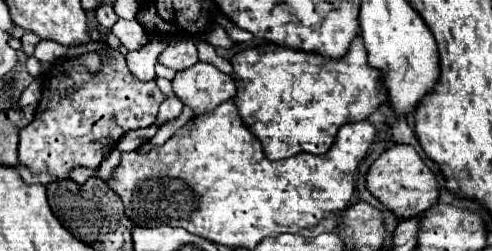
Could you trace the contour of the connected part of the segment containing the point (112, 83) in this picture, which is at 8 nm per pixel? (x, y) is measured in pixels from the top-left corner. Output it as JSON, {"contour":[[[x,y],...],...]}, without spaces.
{"contour":[[[102,53],[102,69],[98,75],[92,75],[88,69],[76,65],[72,59],[62,57],[58,63],[54,63],[52,71],[46,73],[44,79],[44,91],[56,91],[56,111],[50,107],[38,107],[34,121],[28,123],[22,131],[20,131],[20,145],[18,145],[18,157],[20,163],[30,171],[30,173],[48,173],[52,177],[56,177],[58,181],[68,179],[70,173],[78,167],[86,167],[86,169],[98,169],[102,159],[106,157],[106,149],[114,151],[116,143],[120,141],[120,137],[124,137],[124,133],[132,131],[132,129],[140,129],[140,127],[148,127],[152,125],[152,121],[156,121],[158,115],[158,107],[164,101],[164,93],[156,87],[154,81],[150,83],[142,83],[138,81],[126,67],[124,55],[120,53],[112,53],[118,55],[114,59],[114,63],[106,61],[106,53]]]}

